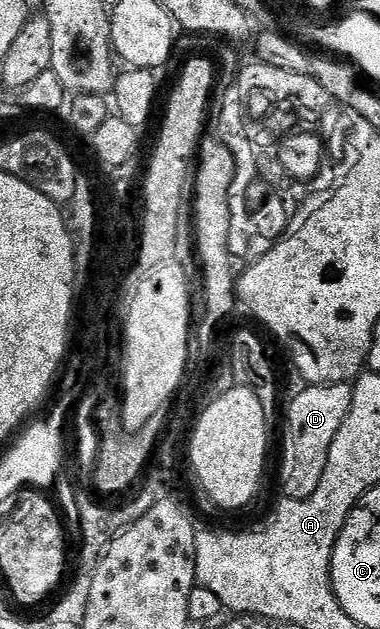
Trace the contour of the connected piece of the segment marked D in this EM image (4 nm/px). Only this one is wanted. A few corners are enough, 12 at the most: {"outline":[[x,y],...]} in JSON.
{"outline":[[353,385],[293,397],[281,441],[281,489],[306,501],[327,471]]}

